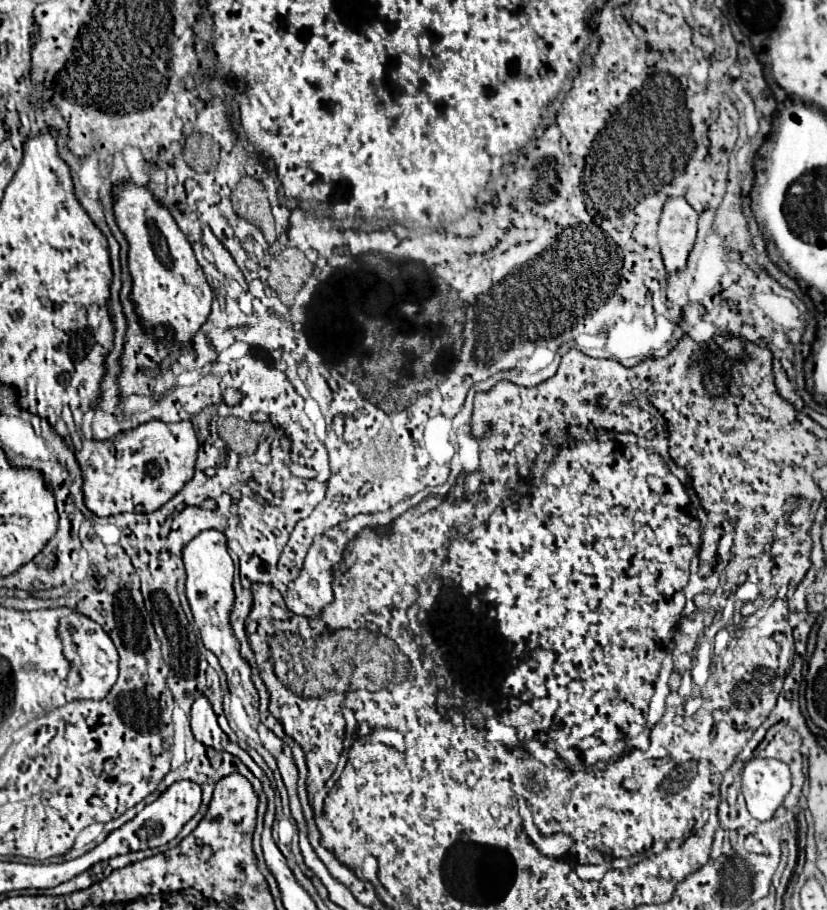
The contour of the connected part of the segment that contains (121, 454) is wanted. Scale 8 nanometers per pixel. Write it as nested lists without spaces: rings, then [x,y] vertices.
[[[159,420],[137,426],[135,430],[123,432],[111,442],[85,440],[81,436],[81,448],[73,450],[83,474],[83,496],[85,506],[97,516],[111,516],[119,512],[155,512],[167,504],[183,486],[193,478],[199,442],[191,422],[165,424]]]

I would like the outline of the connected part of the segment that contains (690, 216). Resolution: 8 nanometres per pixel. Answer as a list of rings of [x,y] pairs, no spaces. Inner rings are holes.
[[[669,198],[659,220],[659,246],[667,274],[685,270],[689,252],[697,238],[699,214],[683,200]]]

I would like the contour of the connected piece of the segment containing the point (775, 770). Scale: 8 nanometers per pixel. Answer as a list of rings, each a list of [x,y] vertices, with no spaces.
[[[775,758],[749,760],[743,772],[747,810],[757,820],[769,820],[791,788],[789,766]]]

